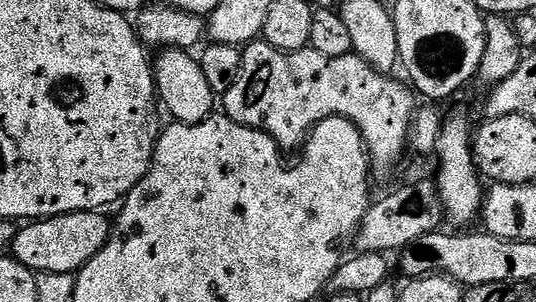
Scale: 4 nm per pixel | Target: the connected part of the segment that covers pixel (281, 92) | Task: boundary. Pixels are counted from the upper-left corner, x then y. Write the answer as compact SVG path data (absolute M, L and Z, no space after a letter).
M254 42L242 51L241 57L243 66L239 70L239 78L235 78L235 86L231 86L231 90L227 90L223 97L224 115L230 116L236 124L260 128L282 150L297 150L309 139L310 132L319 122L332 116L342 116L361 131L374 173L391 171L404 158L405 148L407 152L411 144L411 129L415 115L415 92L408 83L400 84L399 81L392 80L392 75L377 72L369 67L362 56L356 54L327 58L312 50L280 52L267 43Z

